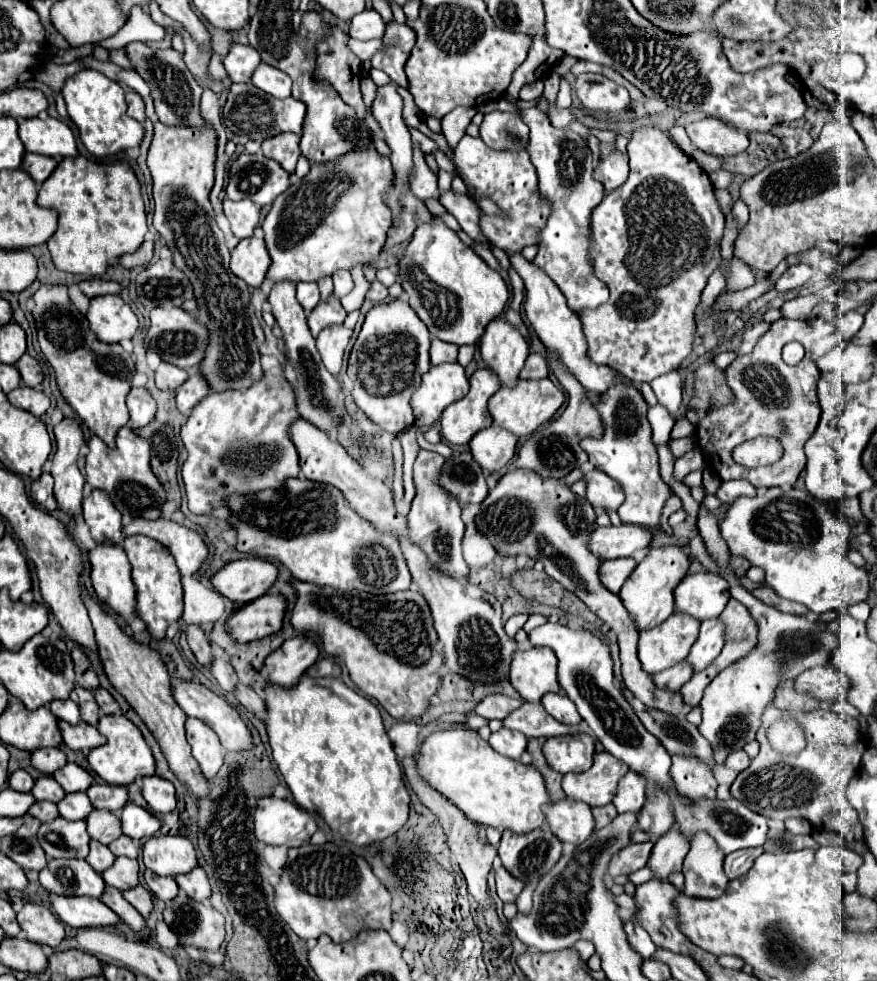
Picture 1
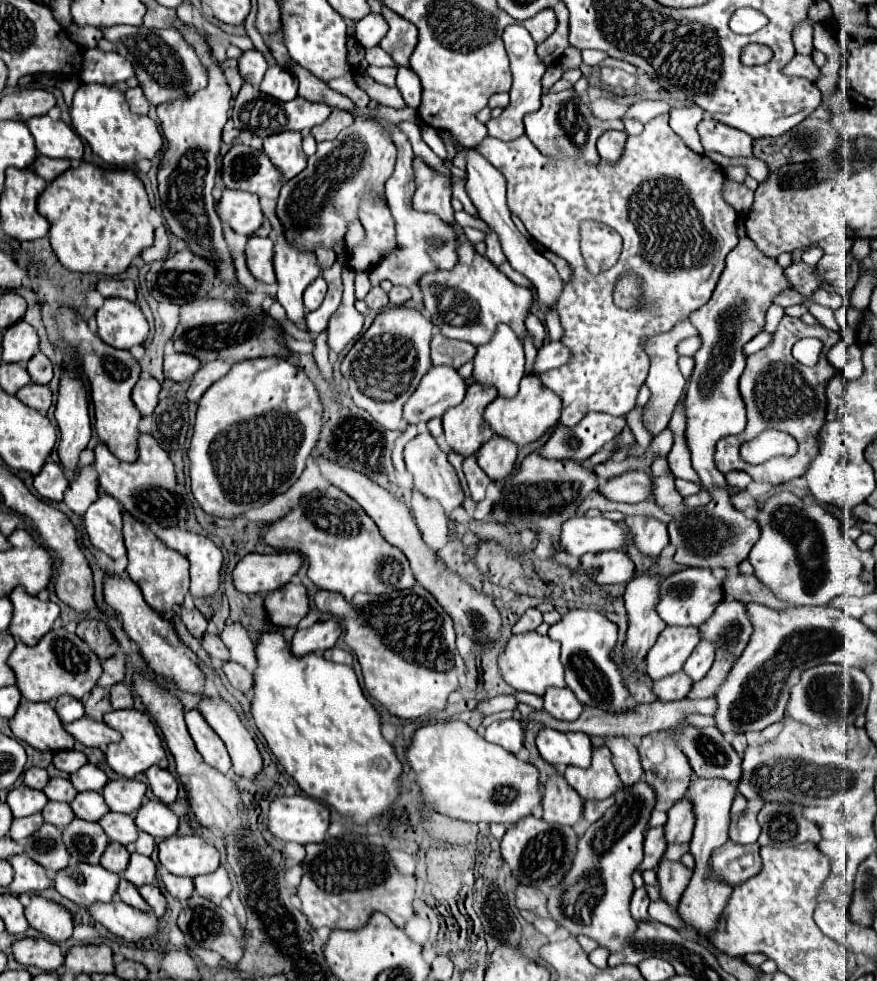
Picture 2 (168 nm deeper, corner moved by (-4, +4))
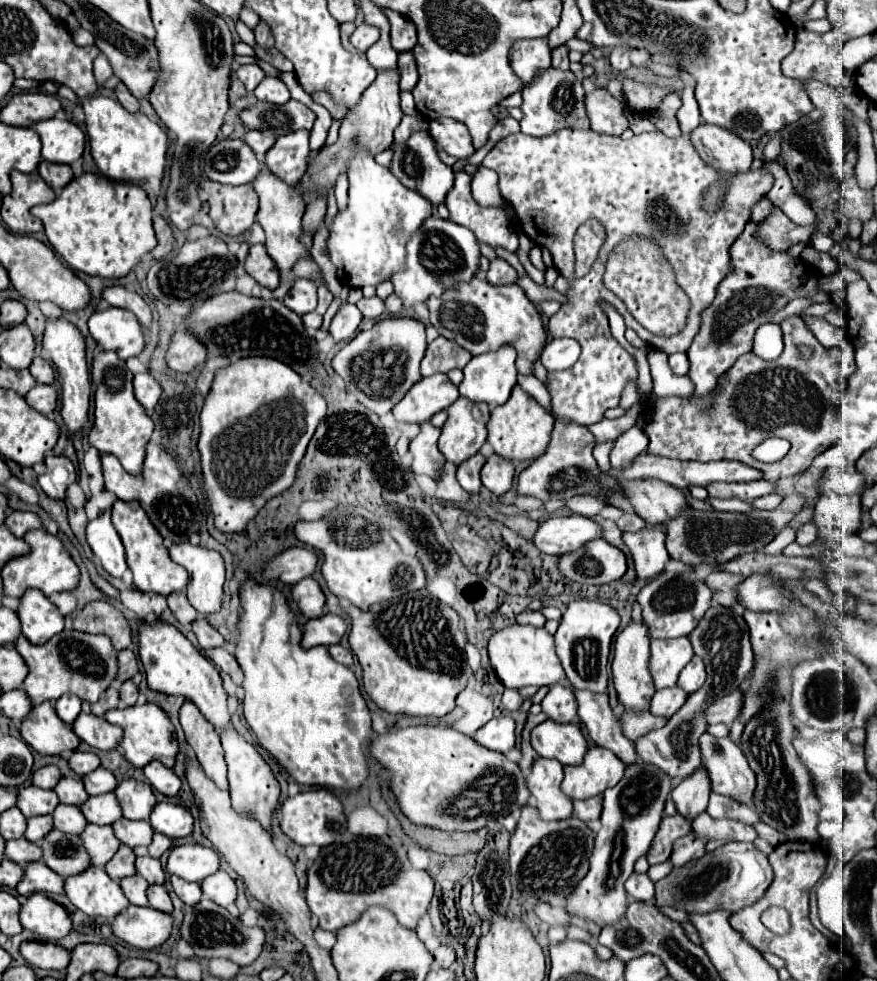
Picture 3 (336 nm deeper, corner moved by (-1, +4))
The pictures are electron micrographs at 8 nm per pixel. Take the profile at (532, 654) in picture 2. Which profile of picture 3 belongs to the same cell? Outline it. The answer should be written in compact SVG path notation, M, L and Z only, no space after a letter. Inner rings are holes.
M509 625L501 631L497 631L489 639L489 659L491 665L501 679L501 683L509 689L523 689L529 685L535 687L551 687L565 681L565 673L561 667L561 661L557 659L555 641L553 637L541 627L529 627L529 625Z

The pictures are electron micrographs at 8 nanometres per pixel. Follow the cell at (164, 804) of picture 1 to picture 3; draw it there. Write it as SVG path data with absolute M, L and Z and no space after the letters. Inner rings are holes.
M149 763L145 769L143 769L145 777L149 779L151 787L155 787L159 793L163 793L165 797L175 797L179 787L181 787L181 779L173 773L173 769L165 767L163 763Z

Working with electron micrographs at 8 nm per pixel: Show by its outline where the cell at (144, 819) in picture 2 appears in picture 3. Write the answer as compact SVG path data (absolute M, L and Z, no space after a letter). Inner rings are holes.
M157 803L149 815L149 823L157 833L173 839L187 837L193 831L191 813L185 807L171 803Z

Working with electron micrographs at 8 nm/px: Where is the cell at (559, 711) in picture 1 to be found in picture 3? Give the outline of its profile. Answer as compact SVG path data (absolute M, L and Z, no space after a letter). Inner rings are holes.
M553 685L541 701L543 713L555 723L571 723L577 719L577 699L571 687Z

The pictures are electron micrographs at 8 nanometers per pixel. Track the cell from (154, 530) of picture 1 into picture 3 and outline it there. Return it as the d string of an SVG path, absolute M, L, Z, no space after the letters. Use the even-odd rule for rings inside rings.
M189 541L171 545L169 555L175 563L183 565L189 571L189 585L187 585L189 603L201 615L219 611L225 583L223 557L217 551L205 549L201 545L191 545Z

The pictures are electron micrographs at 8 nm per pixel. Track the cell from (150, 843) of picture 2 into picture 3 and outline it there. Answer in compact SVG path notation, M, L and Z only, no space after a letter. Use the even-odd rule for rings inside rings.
M155 833L151 845L147 847L147 849L149 849L149 855L151 855L151 857L161 857L167 849L173 847L173 843L175 843L173 839L169 839L169 837L161 835L161 833Z

